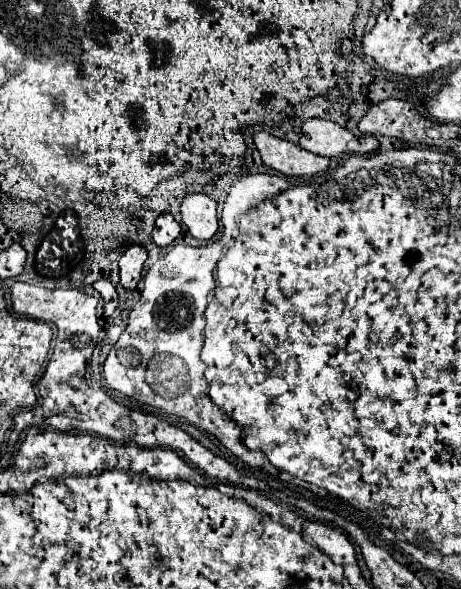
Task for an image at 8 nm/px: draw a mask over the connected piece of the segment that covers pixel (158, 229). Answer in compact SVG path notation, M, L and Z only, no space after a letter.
M164 212L164 214L160 214L156 218L156 226L152 230L152 238L154 238L154 242L158 246L168 246L180 236L180 232L182 232L180 224L172 218L172 214Z

